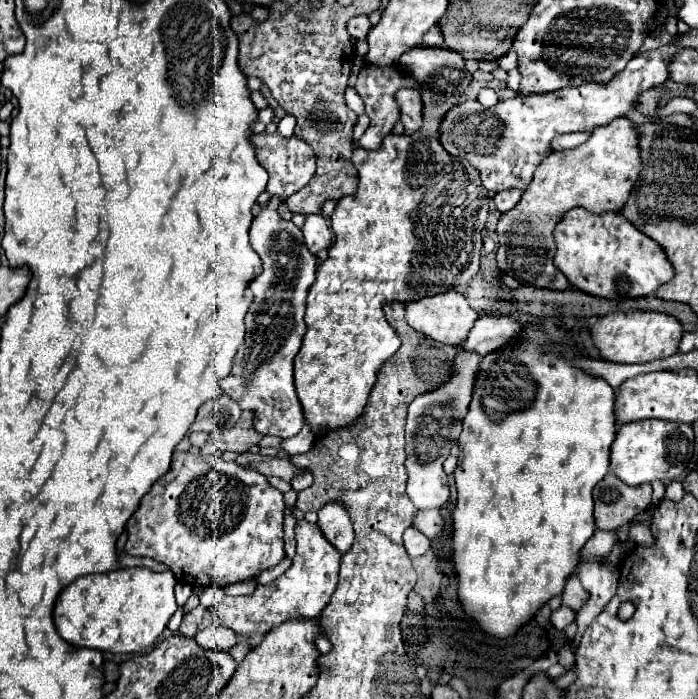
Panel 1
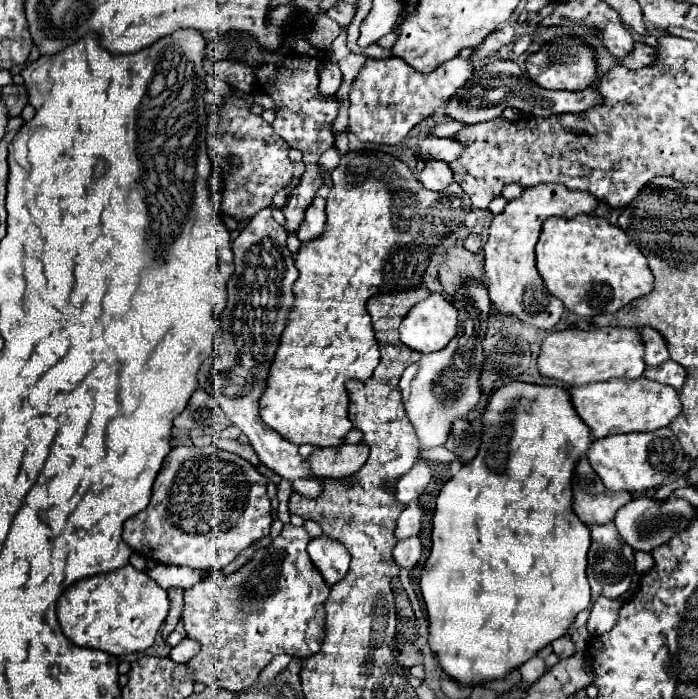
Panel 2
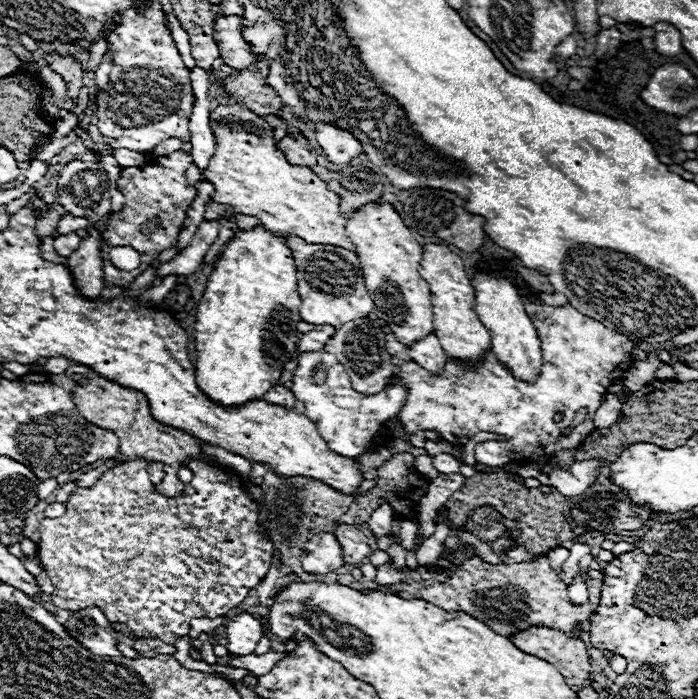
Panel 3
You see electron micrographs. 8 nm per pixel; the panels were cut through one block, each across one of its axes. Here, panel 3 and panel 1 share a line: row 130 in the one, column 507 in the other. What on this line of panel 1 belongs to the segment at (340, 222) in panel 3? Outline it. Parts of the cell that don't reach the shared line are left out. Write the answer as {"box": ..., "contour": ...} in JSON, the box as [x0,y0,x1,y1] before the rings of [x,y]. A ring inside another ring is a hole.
{"box":[496,118,640,290],"contour":[[[626,118],[612,120],[612,124],[606,124],[604,128],[596,128],[588,142],[580,144],[578,148],[564,150],[564,152],[550,152],[536,168],[532,182],[522,194],[522,200],[510,210],[504,212],[498,222],[498,250],[496,250],[496,262],[498,268],[510,276],[514,276],[522,286],[534,286],[534,288],[550,288],[550,290],[566,290],[570,288],[570,282],[562,272],[554,266],[554,228],[562,220],[562,216],[576,206],[586,208],[588,212],[604,214],[604,212],[620,212],[622,204],[628,200],[630,190],[638,178],[640,170],[640,150],[638,150],[638,134],[634,130],[634,124]]]}

